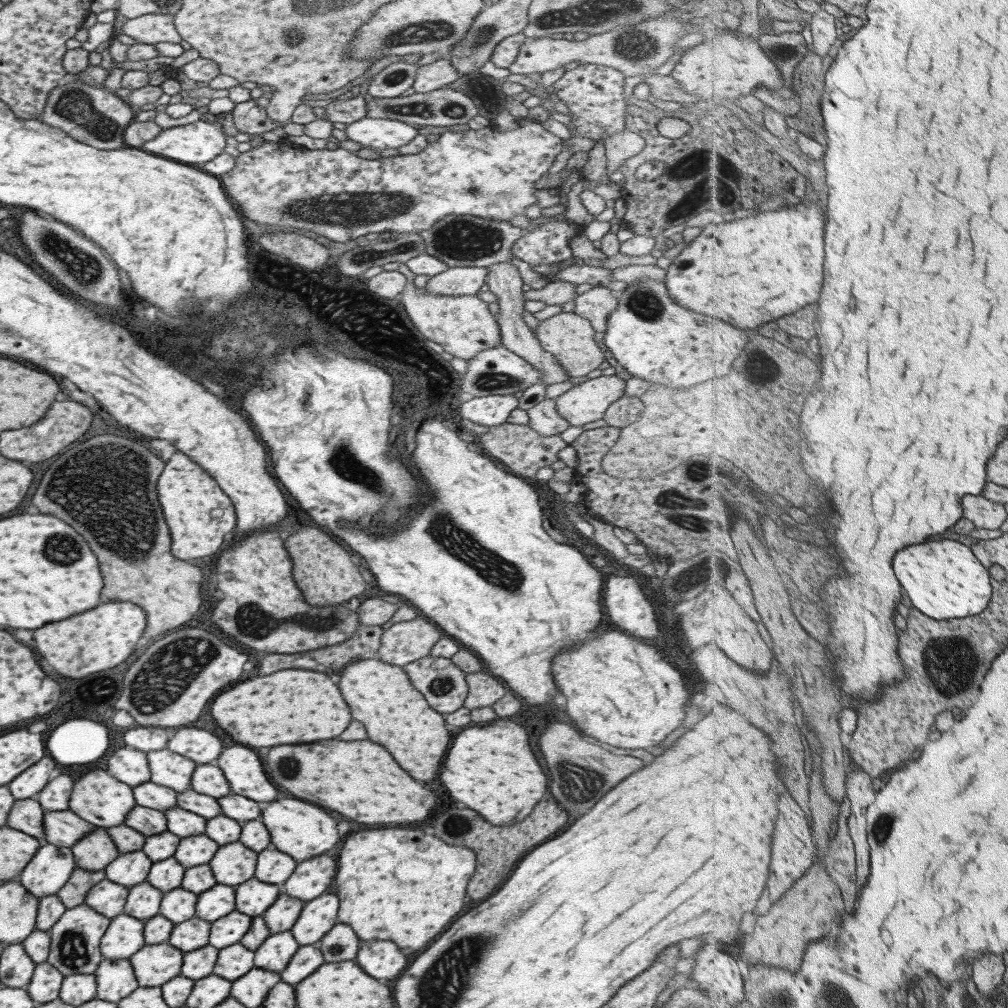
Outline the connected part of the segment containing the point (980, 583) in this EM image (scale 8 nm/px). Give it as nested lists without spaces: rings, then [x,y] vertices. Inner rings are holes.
[[[949,539],[902,550],[896,558],[896,570],[916,608],[941,621],[960,620],[988,610],[994,596],[992,576],[974,552],[972,547]]]

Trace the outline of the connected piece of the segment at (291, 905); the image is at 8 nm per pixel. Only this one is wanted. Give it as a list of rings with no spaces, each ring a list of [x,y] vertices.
[[[282,890],[276,902],[262,914],[271,934],[290,930],[298,920],[305,903],[305,901],[294,898]]]

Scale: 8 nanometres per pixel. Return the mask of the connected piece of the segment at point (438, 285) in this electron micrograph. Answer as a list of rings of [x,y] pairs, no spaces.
[[[456,266],[446,269],[428,281],[425,293],[446,296],[473,295],[486,283],[487,267]]]

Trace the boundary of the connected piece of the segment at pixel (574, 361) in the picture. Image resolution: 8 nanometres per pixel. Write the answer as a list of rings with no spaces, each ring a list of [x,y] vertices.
[[[561,312],[548,319],[540,321],[535,336],[541,347],[551,352],[563,366],[567,376],[586,376],[592,370],[596,370],[607,358],[607,351],[598,347],[594,341],[596,331],[586,318],[574,312]]]

